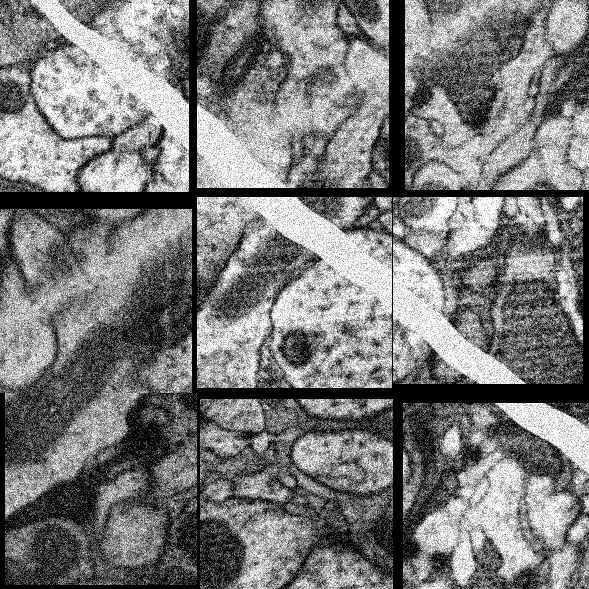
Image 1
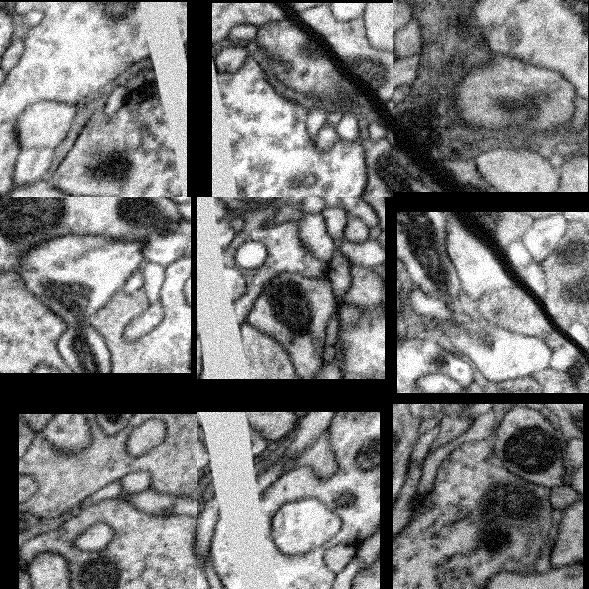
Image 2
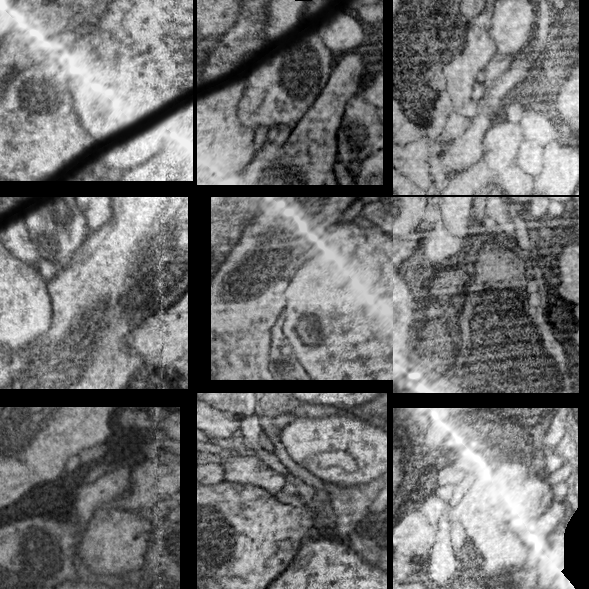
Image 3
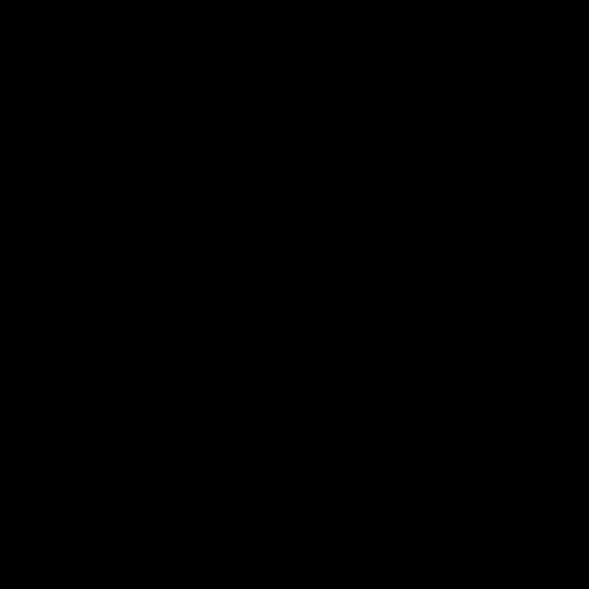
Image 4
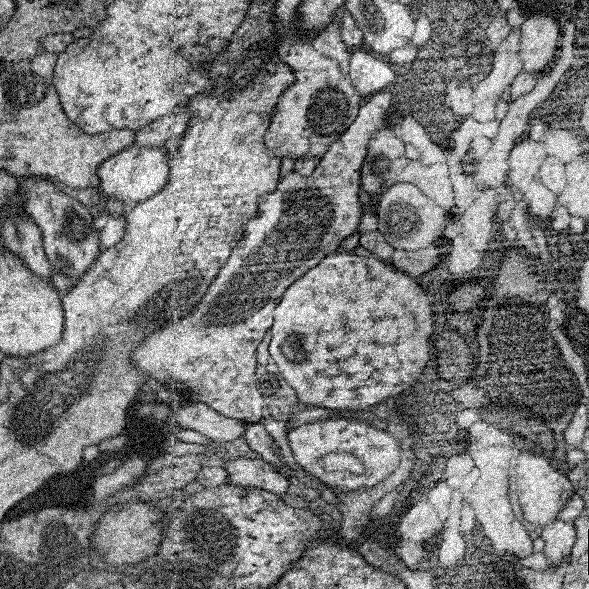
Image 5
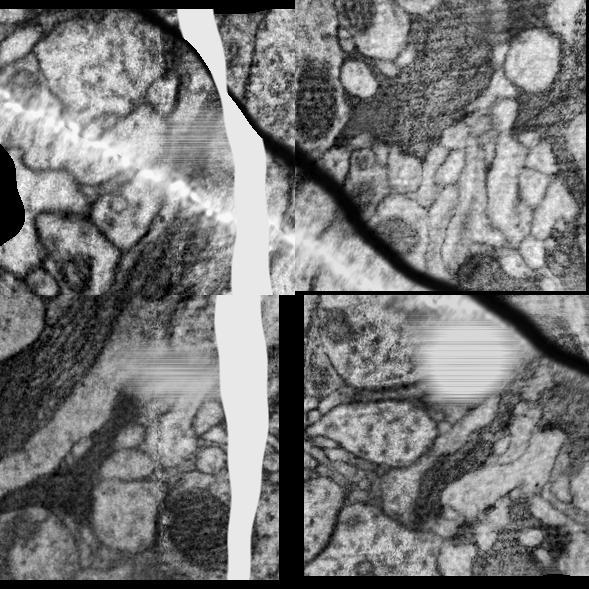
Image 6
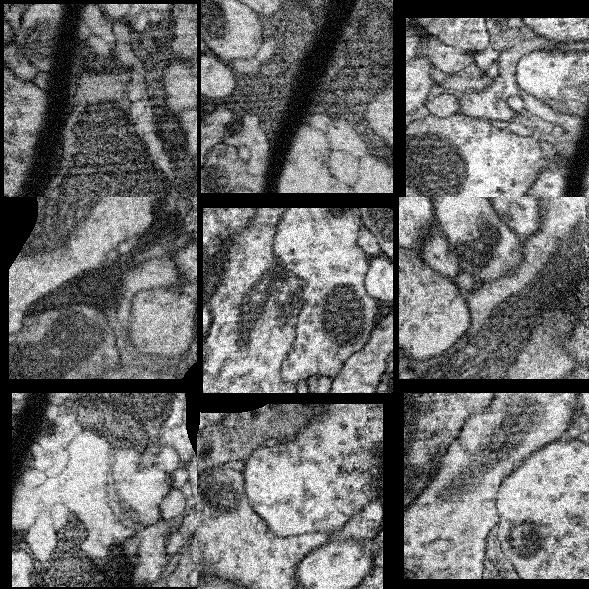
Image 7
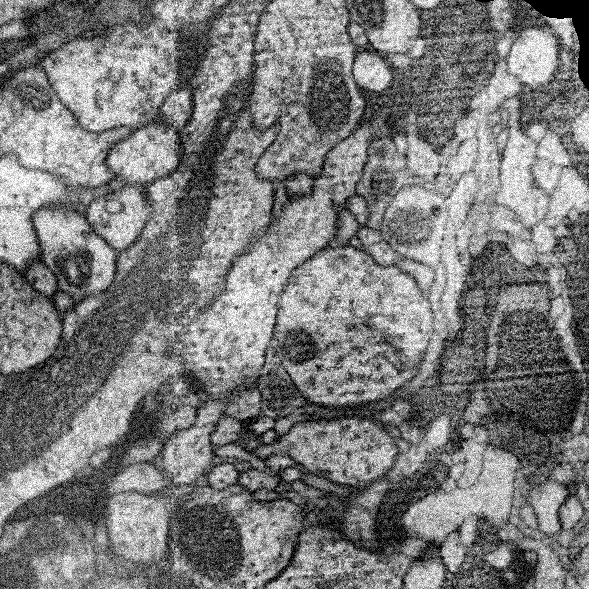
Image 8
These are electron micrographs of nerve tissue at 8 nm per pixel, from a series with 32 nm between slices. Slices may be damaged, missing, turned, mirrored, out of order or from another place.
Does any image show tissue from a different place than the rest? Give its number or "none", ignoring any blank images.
2

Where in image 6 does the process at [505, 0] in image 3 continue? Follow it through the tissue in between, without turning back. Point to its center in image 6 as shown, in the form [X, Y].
[535, 58]

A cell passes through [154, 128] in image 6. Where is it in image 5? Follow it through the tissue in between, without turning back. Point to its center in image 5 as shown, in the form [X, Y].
[134, 175]

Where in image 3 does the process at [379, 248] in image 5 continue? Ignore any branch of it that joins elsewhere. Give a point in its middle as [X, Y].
[376, 211]

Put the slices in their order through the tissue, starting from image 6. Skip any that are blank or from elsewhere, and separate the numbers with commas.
6, 8, 7, 1, 3, 5

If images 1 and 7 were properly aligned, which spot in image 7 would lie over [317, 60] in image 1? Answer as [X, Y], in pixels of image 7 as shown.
[334, 281]

